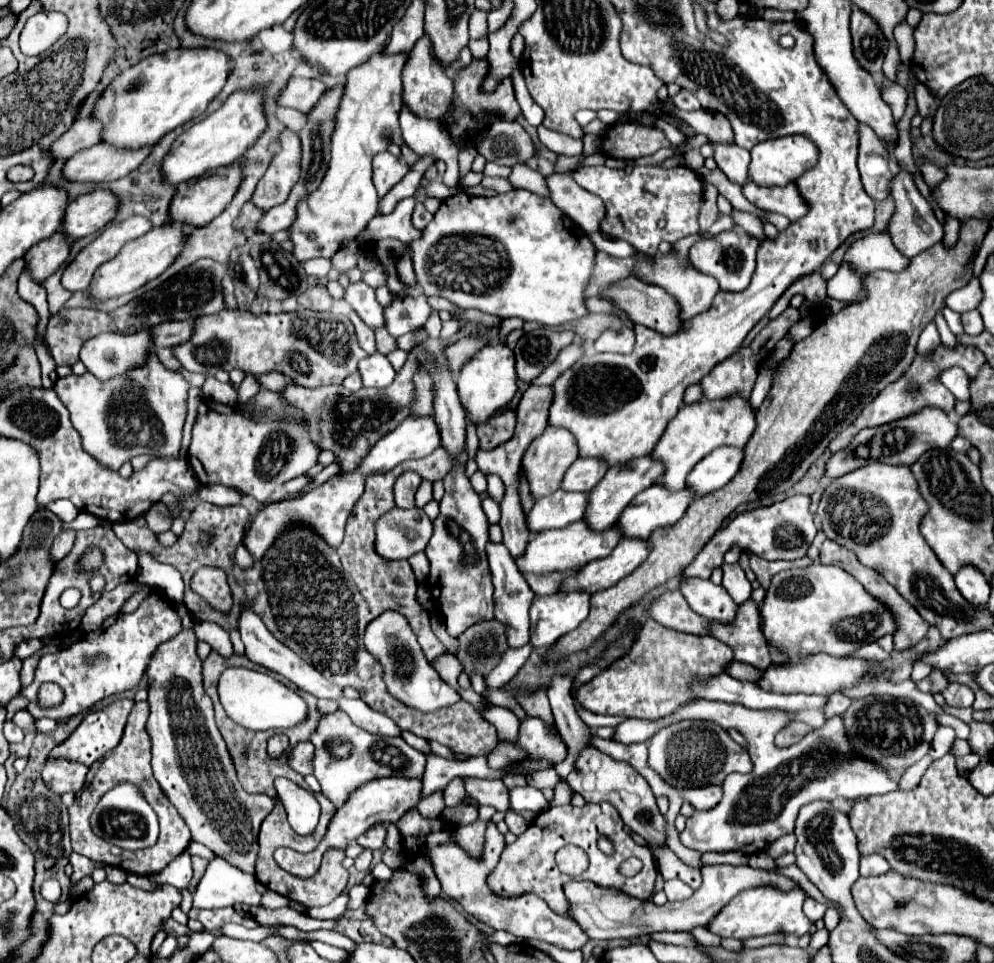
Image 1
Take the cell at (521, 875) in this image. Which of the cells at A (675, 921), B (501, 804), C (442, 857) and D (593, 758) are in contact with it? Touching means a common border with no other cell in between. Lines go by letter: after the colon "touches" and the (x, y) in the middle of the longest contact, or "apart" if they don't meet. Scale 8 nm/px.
A: touches (600, 886)
B: apart
C: touches (520, 895)
D: touches (611, 805)

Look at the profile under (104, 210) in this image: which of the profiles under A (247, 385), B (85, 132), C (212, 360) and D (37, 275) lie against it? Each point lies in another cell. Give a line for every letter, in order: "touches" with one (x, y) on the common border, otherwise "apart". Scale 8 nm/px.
A: apart
B: apart
C: apart
D: touches (65, 236)

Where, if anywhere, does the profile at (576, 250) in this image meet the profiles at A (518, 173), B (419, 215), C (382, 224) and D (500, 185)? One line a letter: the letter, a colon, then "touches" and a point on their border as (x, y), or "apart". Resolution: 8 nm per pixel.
A: touches (531, 190)
B: touches (428, 223)
C: touches (417, 239)
D: touches (504, 191)

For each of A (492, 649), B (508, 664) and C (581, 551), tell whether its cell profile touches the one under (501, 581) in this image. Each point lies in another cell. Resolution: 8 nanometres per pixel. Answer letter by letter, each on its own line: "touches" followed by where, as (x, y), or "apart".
A: touches (506, 630)
B: touches (519, 647)
C: touches (518, 569)

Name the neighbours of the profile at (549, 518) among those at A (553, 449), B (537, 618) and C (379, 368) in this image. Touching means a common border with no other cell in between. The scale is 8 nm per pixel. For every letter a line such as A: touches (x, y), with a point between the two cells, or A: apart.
A: touches (548, 495)
B: apart
C: apart

